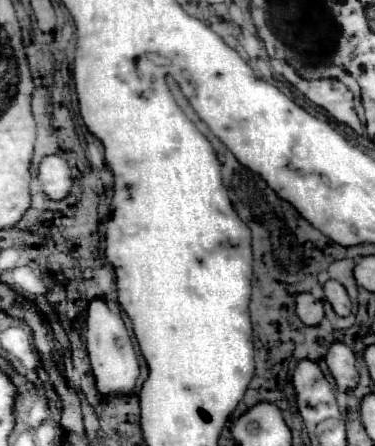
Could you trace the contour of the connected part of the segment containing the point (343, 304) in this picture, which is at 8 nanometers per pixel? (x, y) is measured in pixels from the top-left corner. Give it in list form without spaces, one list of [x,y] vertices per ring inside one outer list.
[[[329,279],[327,283],[321,285],[321,289],[323,289],[323,299],[331,303],[331,307],[333,307],[333,311],[337,315],[347,317],[351,313],[351,301],[349,301],[347,291],[343,289],[343,285],[339,285],[337,281]]]

